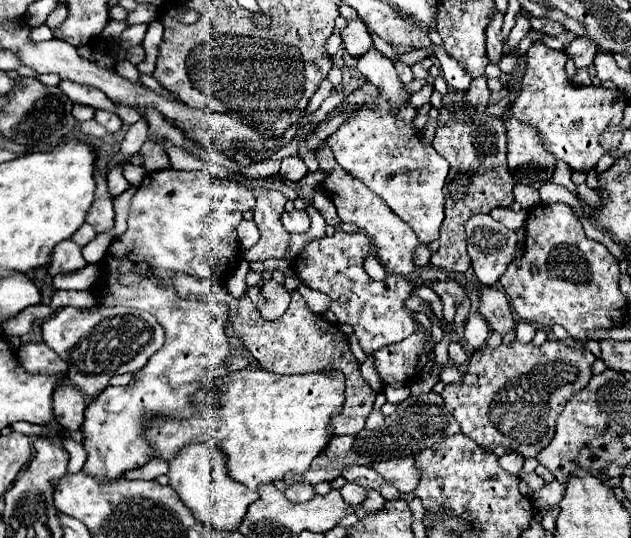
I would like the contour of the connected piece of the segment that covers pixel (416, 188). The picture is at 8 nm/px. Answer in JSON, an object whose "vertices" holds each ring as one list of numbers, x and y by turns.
{"vertices":[[371,48,357,62,357,70,377,86,379,96,375,102,357,110,341,128,327,138,335,160,369,190,381,196,387,206,419,236,421,244,429,244,439,238,439,226,445,214,443,187,449,172,449,162,435,152,435,148,423,138,423,130,417,130,413,122,401,120,397,114,409,102,411,94,399,80,393,62]]}

